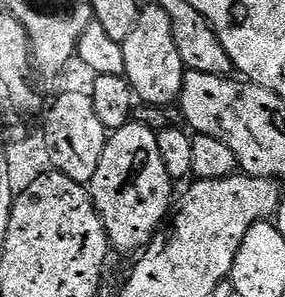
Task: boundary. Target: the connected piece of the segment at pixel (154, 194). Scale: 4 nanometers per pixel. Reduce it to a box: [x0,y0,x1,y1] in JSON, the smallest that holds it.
[89,122,174,252]

